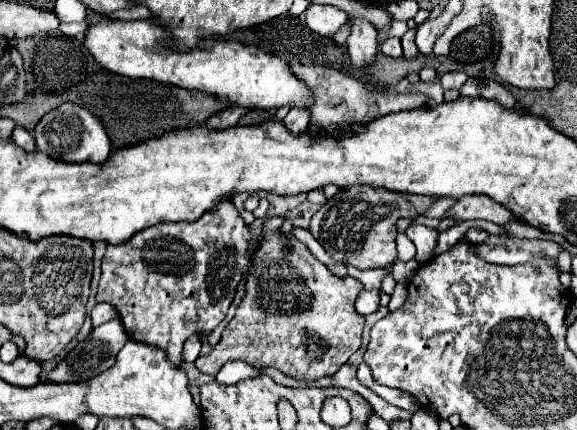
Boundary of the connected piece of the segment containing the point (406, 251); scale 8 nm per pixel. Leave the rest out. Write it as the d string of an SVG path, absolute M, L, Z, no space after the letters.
M398 234L396 242L398 242L398 258L400 258L400 260L410 260L410 258L414 258L416 248L414 248L414 244L406 238L406 234Z

